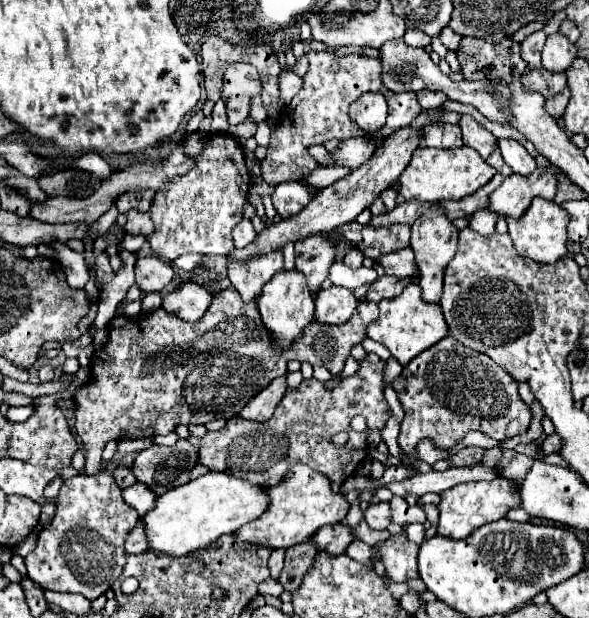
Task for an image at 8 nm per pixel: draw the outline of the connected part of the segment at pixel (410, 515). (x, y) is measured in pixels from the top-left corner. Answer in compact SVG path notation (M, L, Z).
M392 498L390 500L390 506L392 506L392 522L394 524L412 524L412 522L420 522L424 524L426 522L426 514L422 508L416 508L416 506L410 506L404 498Z

